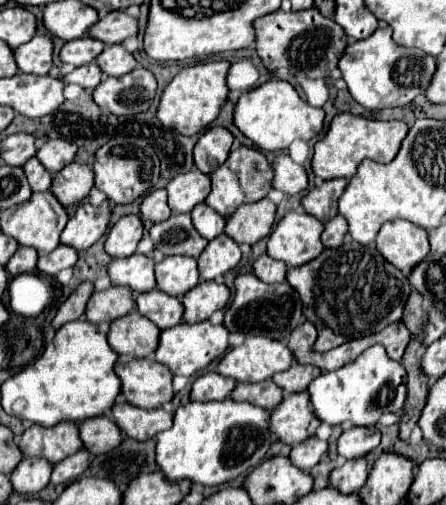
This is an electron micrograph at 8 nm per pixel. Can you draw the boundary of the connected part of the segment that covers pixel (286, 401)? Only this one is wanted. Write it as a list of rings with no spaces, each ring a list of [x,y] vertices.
[[[296,393],[282,399],[282,403],[270,415],[270,431],[278,441],[286,445],[298,445],[300,441],[314,435],[320,421],[312,417],[312,407],[308,405],[308,393]]]

